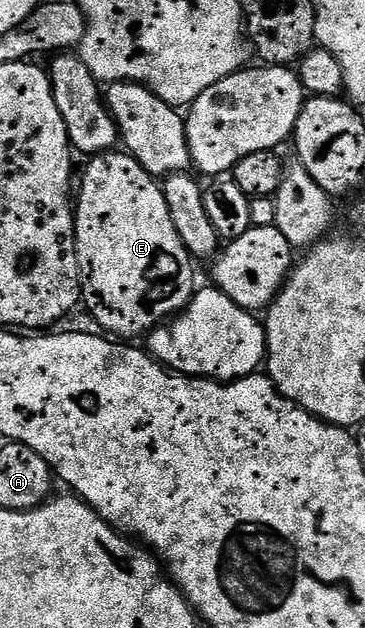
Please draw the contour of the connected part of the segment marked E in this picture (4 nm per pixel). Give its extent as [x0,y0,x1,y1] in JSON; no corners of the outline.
[74,152,196,340]

